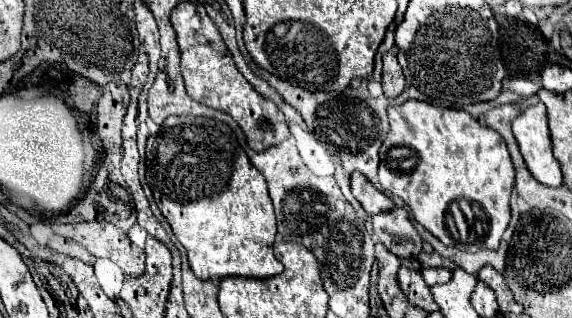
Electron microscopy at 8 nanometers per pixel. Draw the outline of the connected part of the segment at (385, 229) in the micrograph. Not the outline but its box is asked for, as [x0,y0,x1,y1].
[371,208,421,258]

